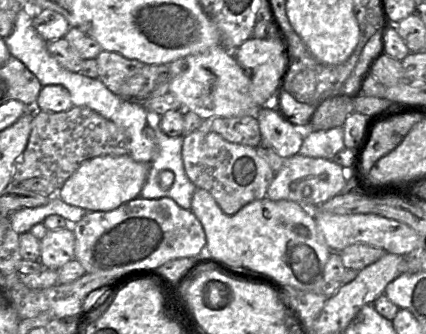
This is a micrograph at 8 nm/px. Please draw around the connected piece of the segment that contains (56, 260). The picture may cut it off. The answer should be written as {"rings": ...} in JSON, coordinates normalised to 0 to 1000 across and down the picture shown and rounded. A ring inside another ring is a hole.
{"rings":[[[167,674],[157,683],[113,689],[94,719],[92,784],[103,802],[136,808],[176,772],[176,707]]]}

